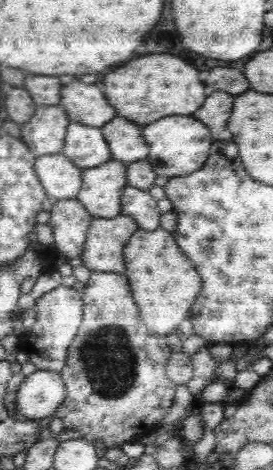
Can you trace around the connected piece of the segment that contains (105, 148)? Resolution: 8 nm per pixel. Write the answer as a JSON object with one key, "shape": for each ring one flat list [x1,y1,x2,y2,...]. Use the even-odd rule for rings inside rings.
{"shape":[[76,122,67,126,65,144,61,152,83,170,96,168,112,160,109,143,105,140,101,127]]}

